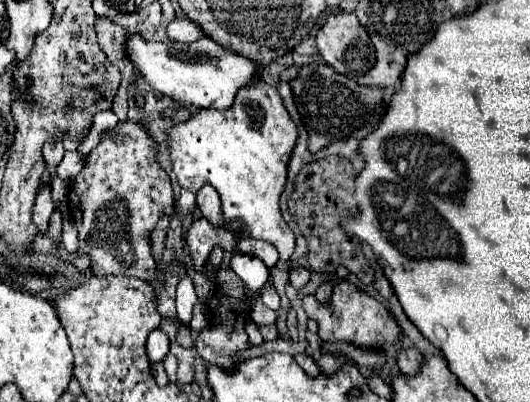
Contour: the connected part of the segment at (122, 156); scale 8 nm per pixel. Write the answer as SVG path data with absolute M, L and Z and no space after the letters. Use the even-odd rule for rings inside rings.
M134 121L118 123L114 129L102 133L100 143L92 153L86 157L84 169L76 175L72 185L68 187L68 201L70 213L76 221L78 235L80 235L80 251L88 253L92 259L92 273L96 277L108 275L128 275L126 253L128 247L138 247L138 279L150 281L154 279L154 257L152 257L152 231L156 229L162 215L174 215L174 191L170 185L168 173L156 163L154 143ZM126 217L138 217L138 241L134 245L134 227L128 223ZM116 239L120 253L116 253L114 267L100 265L100 241Z

